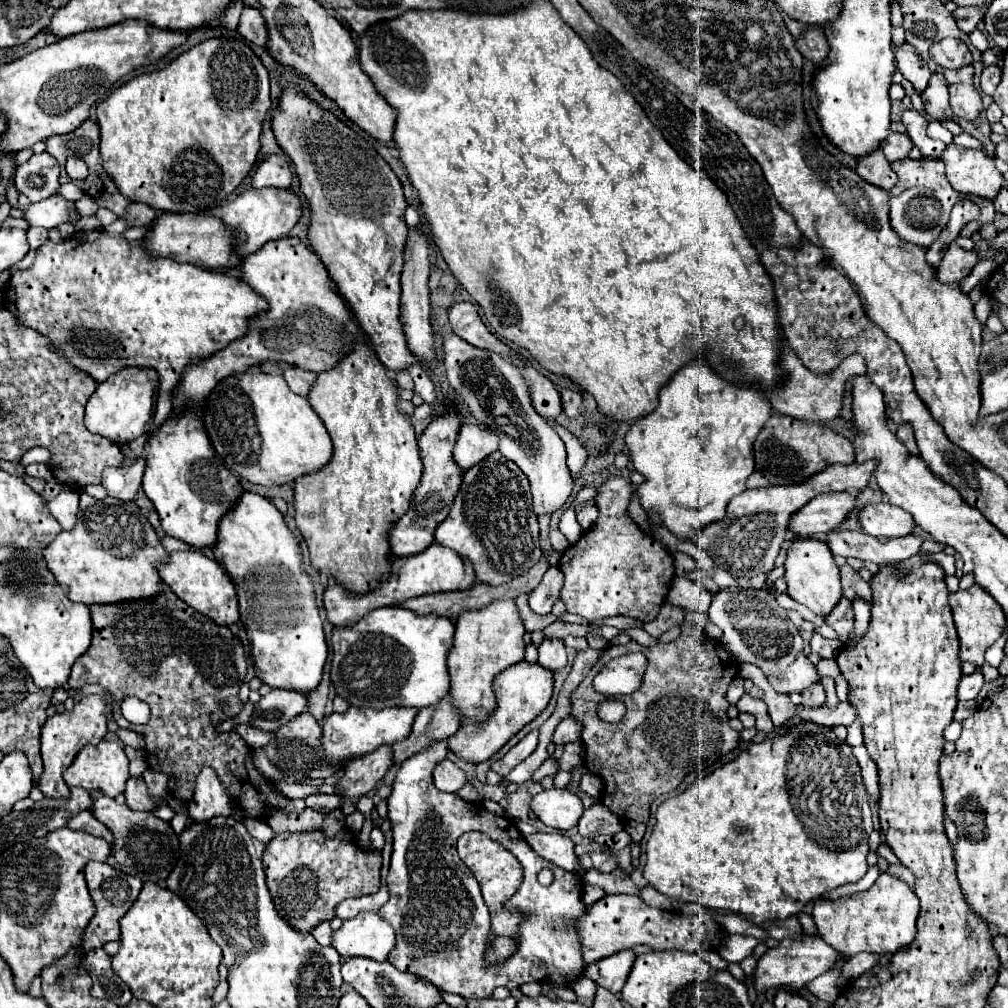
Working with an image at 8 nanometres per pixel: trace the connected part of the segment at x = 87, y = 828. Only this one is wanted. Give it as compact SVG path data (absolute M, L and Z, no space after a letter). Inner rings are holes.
M84 810L84 812L76 814L68 822L68 828L72 828L72 830L84 830L84 832L88 832L92 836L98 836L98 838L108 840L108 844L114 844L114 834L104 824L100 824L90 810Z

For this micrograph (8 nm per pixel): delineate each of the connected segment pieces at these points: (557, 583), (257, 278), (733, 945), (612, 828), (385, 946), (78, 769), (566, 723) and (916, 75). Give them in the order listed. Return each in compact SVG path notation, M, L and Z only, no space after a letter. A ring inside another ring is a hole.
M548 568L540 586L530 592L532 598L540 598L540 602L542 602L540 612L536 612L536 614L550 614L554 602L560 598L562 584L564 584L564 574L560 572L560 568Z
M286 236L272 244L264 244L260 252L254 252L242 260L240 270L242 280L260 292L268 300L270 308L250 320L250 330L244 338L228 344L212 358L186 368L182 382L174 392L176 412L184 406L198 408L220 380L238 372L246 372L258 362L276 360L320 374L348 356L356 344L366 342L364 332L350 314L348 304L328 276L322 260L318 260L316 252L312 252L298 238ZM274 322L280 326L274 326Z
M728 934L724 938L724 944L720 946L720 956L726 962L740 962L752 954L752 948L758 944L756 938L752 936L742 936L742 934Z
M602 803L584 810L584 816L578 822L578 832L580 836L586 838L594 838L598 834L616 834L620 830L622 830L622 822L618 820L618 816L608 812L608 808L604 808Z
M368 912L356 916L356 920L346 920L340 930L332 932L332 946L340 954L340 962L350 960L352 956L384 962L394 944L396 938L390 924L380 920L378 914Z
M102 740L98 746L82 748L72 766L64 772L70 788L80 786L86 790L100 790L110 798L124 792L128 774L128 758L118 742Z
M568 716L556 726L552 740L554 740L554 744L566 744L568 740L574 742L578 738L580 738L580 722L576 722L572 716Z
M904 44L904 46L896 48L894 56L896 56L896 62L898 62L898 70L904 74L904 78L908 82L912 82L914 90L918 94L922 94L928 86L930 76L932 76L928 64L918 56L918 52L910 44Z

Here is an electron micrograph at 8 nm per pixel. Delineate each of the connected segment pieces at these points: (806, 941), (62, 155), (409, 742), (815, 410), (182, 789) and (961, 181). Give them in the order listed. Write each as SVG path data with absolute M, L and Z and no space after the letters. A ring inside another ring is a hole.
M802 934L800 938L784 938L780 940L778 948L768 950L760 960L758 966L754 970L754 986L756 988L778 988L778 986L792 986L796 990L804 988L808 982L812 982L814 978L818 978L820 974L828 972L834 962L836 962L836 952L832 952L832 948L828 948L828 944L824 944L824 940L820 940L820 936L808 936Z
M86 120L74 132L52 136L46 140L46 152L50 152L58 160L62 170L64 170L64 162L70 156L82 158L88 164L88 178L76 180L74 184L78 184L84 190L84 194L92 198L98 198L104 190L102 180L98 178L98 172L102 172L102 158L98 152L98 144L100 144L100 130L98 124L94 124L92 120Z
M448 696L444 700L440 700L440 704L436 704L436 706L422 708L416 716L410 736L406 740L390 746L392 764L400 764L400 762L408 760L408 756L422 752L434 740L450 738L452 734L456 734L458 728L460 728L460 716L452 708Z
M782 340L782 342L784 342L782 370L784 370L784 374L788 372L788 376L786 376L786 382L782 382L780 386L776 386L772 390L772 396L770 396L772 408L780 414L786 414L786 416L792 416L792 418L798 418L798 420L806 420L806 422L824 424L824 422L834 420L840 414L840 408L842 408L845 382L854 374L864 374L864 358L860 354L853 354L852 358L848 356L848 360L844 360L840 364L838 370L824 374L824 376L816 376L814 372L808 372L800 364L800 360L792 352L792 348L786 344L786 340Z
M164 586L164 592L150 600L134 600L124 604L108 604L108 606L90 606L92 622L94 622L94 634L92 644L86 650L84 656L80 656L70 674L70 688L78 690L86 684L100 684L106 688L114 698L114 718L120 728L136 730L144 736L146 742L146 762L152 770L162 772L168 776L168 790L170 796L182 802L190 802L196 788L196 776L204 766L214 768L216 776L220 778L222 786L226 788L228 796L238 802L242 796L242 802L236 804L248 816L266 820L270 812L302 812L306 808L304 800L288 800L272 780L266 780L252 764L252 748L236 734L236 732L218 732L214 726L222 724L228 718L234 718L242 710L242 702L238 698L238 690L244 684L246 676L246 660L240 640L230 632L228 626L218 626L210 618L202 616L200 612L194 612L186 602L182 602L174 592L170 592L168 586ZM126 696L136 696L144 700L152 716L144 726L130 724L122 712L120 702ZM222 702L228 702L228 710L222 710Z
M948 144L940 160L946 164L948 182L962 194L976 194L994 200L1004 186L1004 178L994 166L994 160L982 150L968 150Z

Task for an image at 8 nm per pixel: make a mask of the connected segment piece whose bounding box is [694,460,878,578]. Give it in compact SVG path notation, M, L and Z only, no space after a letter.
M868 460L862 464L832 464L820 472L820 476L812 476L812 480L796 486L768 486L746 490L730 500L724 520L710 524L702 530L702 534L694 540L700 548L708 552L708 556L716 562L718 568L730 572L734 578L754 578L756 574L774 570L774 560L780 552L780 546L786 538L790 538L790 518L802 506L806 506L814 496L824 492L844 492L844 490L864 490L876 470L876 460Z

